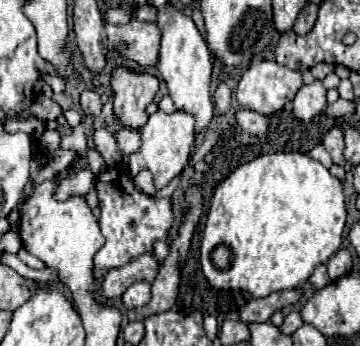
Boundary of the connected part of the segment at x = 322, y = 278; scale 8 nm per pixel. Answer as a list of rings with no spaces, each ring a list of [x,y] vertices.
[[[326,264],[316,266],[316,270],[314,270],[314,274],[312,274],[310,280],[312,280],[312,284],[314,284],[316,288],[328,286],[328,284],[330,284],[330,278],[328,278],[328,274],[326,274]]]

